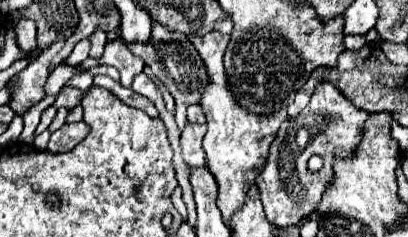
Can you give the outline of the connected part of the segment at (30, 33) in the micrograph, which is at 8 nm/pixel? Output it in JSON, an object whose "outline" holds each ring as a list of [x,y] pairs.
{"outline":[[[21,19],[17,23],[17,43],[19,43],[19,47],[23,51],[35,51],[39,47],[39,43],[37,43],[37,29],[35,29],[33,21]]]}

